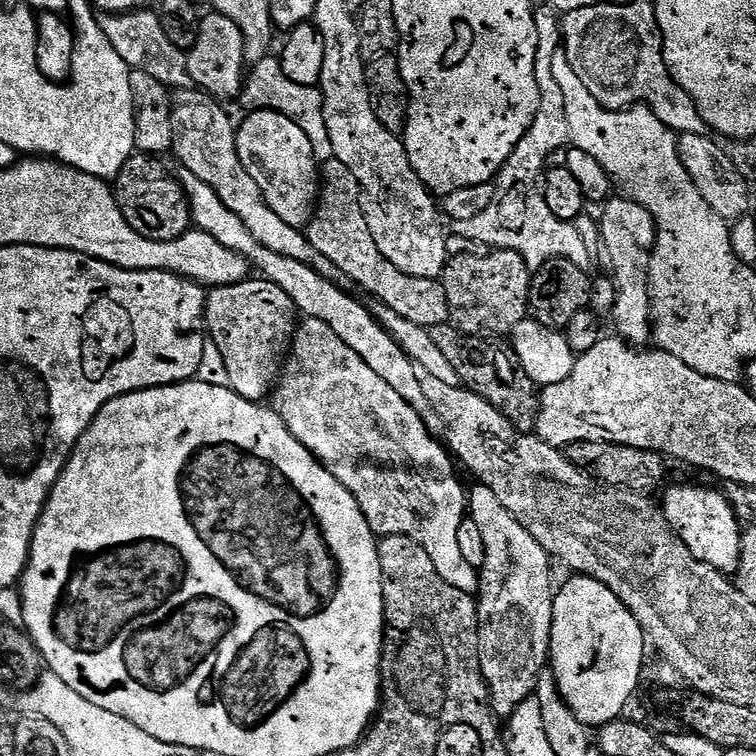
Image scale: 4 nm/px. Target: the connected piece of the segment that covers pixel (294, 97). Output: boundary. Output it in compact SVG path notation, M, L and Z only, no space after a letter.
M275 55L264 56L255 65L256 68L247 73L244 87L238 97L238 104L244 110L253 112L280 112L286 118L290 118L298 126L302 126L302 131L306 133L306 138L310 138L310 146L314 146L314 154L317 161L333 159L332 143L330 134L326 130L326 118L324 117L324 100L321 98L316 88L298 86L298 82L292 82L282 70L279 59Z

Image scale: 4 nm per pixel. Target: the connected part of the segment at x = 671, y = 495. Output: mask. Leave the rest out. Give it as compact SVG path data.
M676 484L662 492L662 511L676 537L702 562L725 574L735 573L742 559L742 525L739 515L723 491L699 488L696 484Z

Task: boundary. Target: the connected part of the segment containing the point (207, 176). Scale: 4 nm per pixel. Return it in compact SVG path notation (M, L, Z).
M189 86L175 93L172 101L172 129L174 130L174 142L172 152L180 159L180 168L185 172L194 174L238 218L242 218L242 226L246 226L250 234L258 240L266 249L274 251L280 257L293 258L310 265L316 273L322 274L328 280L338 282L343 279L343 273L339 271L324 254L320 254L307 238L307 235L297 228L286 225L274 210L264 201L262 190L258 182L246 170L246 166L240 157L240 151L236 145L237 125L232 124L230 117L224 113L225 105L221 101L211 97L203 90L197 90Z

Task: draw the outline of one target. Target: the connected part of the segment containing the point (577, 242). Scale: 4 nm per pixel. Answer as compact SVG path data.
M537 7L536 29L538 30L538 54L536 55L536 81L540 91L540 109L530 126L530 130L518 142L514 154L496 177L496 193L490 206L469 221L458 221L454 229L464 240L473 240L473 245L487 246L489 249L511 248L535 270L548 260L557 258L576 258L584 248L584 240L576 233L577 225L567 220L554 218L544 197L544 178L546 163L544 159L552 156L560 147L569 143L568 123L566 122L566 102L562 102L562 89L554 79L554 58L562 40L562 24L555 8Z

